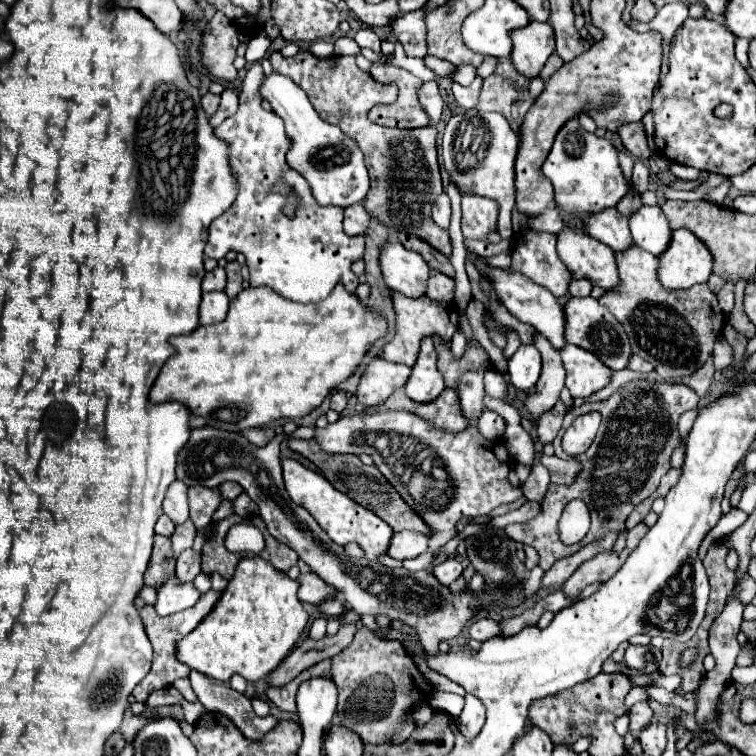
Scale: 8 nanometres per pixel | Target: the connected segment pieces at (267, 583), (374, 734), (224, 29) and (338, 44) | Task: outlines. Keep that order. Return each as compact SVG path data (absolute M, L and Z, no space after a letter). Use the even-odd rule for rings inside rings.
M261 557L241 559L237 565L237 571L233 579L229 581L227 589L223 591L219 603L213 607L213 611L177 645L177 659L191 669L203 673L205 677L217 679L217 681L229 681L233 675L241 675L245 681L259 681L271 671L279 667L279 663L289 655L289 651L295 647L297 639L301 637L305 625L307 625L307 611L299 603L297 597L299 583L285 577L281 571L277 571L271 563L263 561Z
M361 627L355 633L353 643L339 655L331 659L331 677L339 689L339 719L345 727L353 729L363 743L387 743L387 737L395 733L403 723L401 717L419 705L431 693L429 681L419 673L413 659L405 653L405 649L397 641L381 641L367 627ZM381 675L381 681L365 681L369 677Z
M215 13L211 21L207 21L201 33L201 61L203 67L211 73L213 79L231 83L237 77L237 69L233 67L235 49L239 45L235 25L223 15Z
M341 37L341 39L335 41L335 53L337 53L337 55L356 56L360 51L361 47L359 47L353 39L349 39L349 37Z

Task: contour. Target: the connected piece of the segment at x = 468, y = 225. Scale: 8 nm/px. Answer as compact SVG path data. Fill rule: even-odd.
M463 193L461 201L461 229L467 239L487 239L497 229L499 205L487 197L475 197L475 193Z

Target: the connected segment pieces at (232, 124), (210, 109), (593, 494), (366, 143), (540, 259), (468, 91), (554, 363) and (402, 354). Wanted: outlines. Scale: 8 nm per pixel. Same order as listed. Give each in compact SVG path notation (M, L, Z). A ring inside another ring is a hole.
M255 63L249 67L243 81L237 113L215 129L215 135L229 145L231 171L237 181L237 199L229 211L211 223L205 255L217 261L223 259L227 251L247 255L247 267L251 273L249 283L255 287L269 285L291 301L317 303L325 299L339 281L347 291L355 293L359 279L351 271L351 263L363 257L365 239L363 235L345 235L341 225L343 209L321 207L311 197L311 187L307 181L297 171L287 167L285 153L289 149L289 139L283 129L283 119L261 107L261 81L263 69L261 63ZM279 179L287 181L301 201L297 217L293 219L285 217L281 211L287 199L271 191L273 183Z
M207 93L205 97L201 97L201 107L207 113L207 117L211 117L217 111L217 107L219 107L219 95Z
M633 381L621 387L619 391L615 391L607 401L573 407L565 417L563 429L553 441L557 457L565 457L561 449L561 437L565 429L571 425L571 419L575 419L575 415L583 415L589 411L599 411L603 415L603 421L601 421L601 427L597 431L593 445L585 453L575 457L577 461L583 463L581 475L575 479L575 485L571 487L551 483L545 499L541 501L541 515L537 515L529 523L507 525L505 533L509 533L513 541L535 547L539 553L539 565L543 571L547 571L555 561L567 555L573 555L575 551L579 551L581 547L585 547L587 543L595 541L605 531L609 531L609 527L603 525L605 519L611 521L611 527L615 525L623 527L635 503L645 501L657 489L663 473L667 473L671 453L681 443L681 437L677 431L679 415L689 409L697 409L697 403L699 403L699 397L691 393L691 389L685 385L657 383L657 381ZM571 499L583 499L587 503L591 511L591 531L587 533L583 541L569 547L569 545L563 545L557 537L557 519L561 517L563 507Z
M299 49L295 57L283 57L281 53L271 55L271 65L277 73L291 77L309 97L311 105L327 123L341 127L341 131L353 137L363 155L365 165L371 177L371 189L363 201L367 213L377 217L381 223L393 229L403 229L413 233L441 251L445 257L451 257L453 245L449 233L439 229L431 219L431 207L435 199L443 193L439 163L437 163L437 129L389 129L367 119L367 113L375 105L389 105L398 96L398 87L394 83L379 83L371 73L357 67L355 57L329 57L319 59L311 51Z
M525 231L525 235L513 245L509 271L529 277L537 285L549 289L555 297L563 297L567 295L567 287L573 277L561 263L555 243L557 235L553 233Z
M477 77L469 87L463 87L463 85L457 85L453 83L453 95L455 95L455 101L465 109L475 109L477 107L477 101L479 101L479 93L481 93L481 79Z
M543 335L535 337L535 347L541 351L543 369L539 383L535 385L537 391L533 391L533 395L525 399L525 409L529 411L531 419L537 421L545 411L553 409L553 405L559 401L559 393L565 387L565 369L559 351L553 349Z
M395 291L391 295L393 295L393 307L397 313L397 333L391 339L391 343L385 345L383 359L391 361L391 363L403 363L409 367L415 365L423 337L437 337L447 347L451 347L451 337L457 331L457 309L451 303L449 305L439 303L439 301L429 299L427 295L419 297L419 299L409 299L409 297L403 297L401 293L395 293Z

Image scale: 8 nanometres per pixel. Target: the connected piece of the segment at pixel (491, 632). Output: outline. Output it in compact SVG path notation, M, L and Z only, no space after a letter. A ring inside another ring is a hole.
M479 619L479 621L475 621L475 623L471 625L469 635L471 635L473 639L477 639L477 641L487 641L487 639L499 637L501 633L499 633L497 621L493 621L493 619Z

